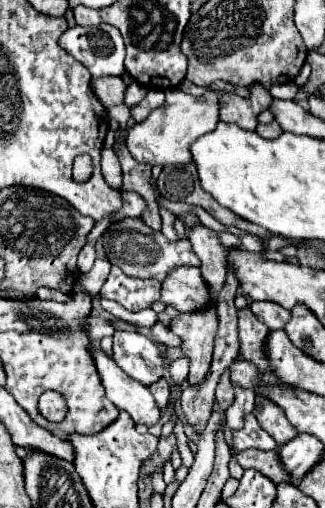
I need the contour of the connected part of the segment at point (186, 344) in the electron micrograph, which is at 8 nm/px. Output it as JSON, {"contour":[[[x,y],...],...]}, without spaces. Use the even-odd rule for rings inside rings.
{"contour":[[[216,307],[200,313],[182,313],[172,319],[170,329],[182,339],[178,349],[168,349],[166,359],[174,361],[178,357],[190,359],[190,385],[200,383],[212,363],[214,335],[218,331]]]}

